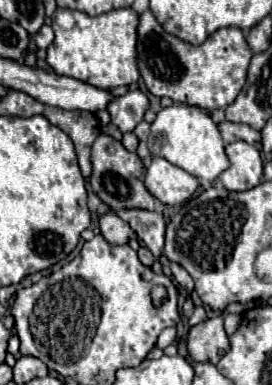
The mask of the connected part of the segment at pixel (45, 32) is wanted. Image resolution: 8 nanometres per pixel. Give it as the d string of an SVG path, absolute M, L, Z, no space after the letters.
M44 24L44 26L38 30L36 38L34 38L34 42L36 42L38 48L48 48L48 46L52 44L52 40L54 40L54 32L52 32L52 28L50 28L48 24Z

